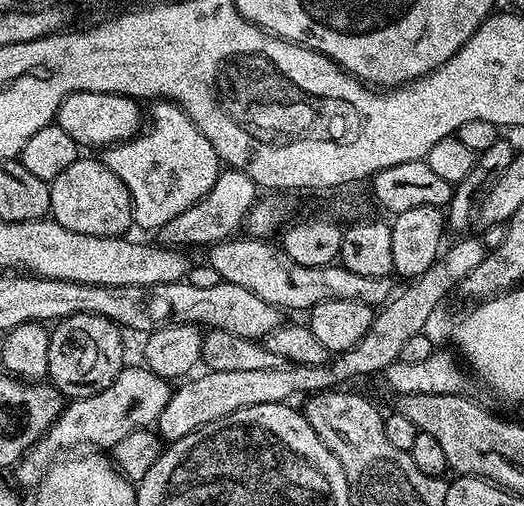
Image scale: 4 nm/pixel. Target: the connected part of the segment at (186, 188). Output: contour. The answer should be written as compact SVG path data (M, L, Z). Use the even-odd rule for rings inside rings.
M159 99L151 109L151 122L131 140L104 148L103 164L127 184L131 192L131 208L136 226L146 221L162 223L193 207L215 186L221 162L213 143L189 119L174 101Z

